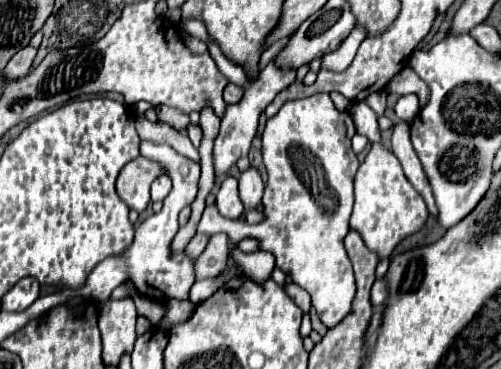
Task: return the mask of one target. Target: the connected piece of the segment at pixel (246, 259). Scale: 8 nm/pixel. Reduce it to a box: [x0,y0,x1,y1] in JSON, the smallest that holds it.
[229,244,274,281]

